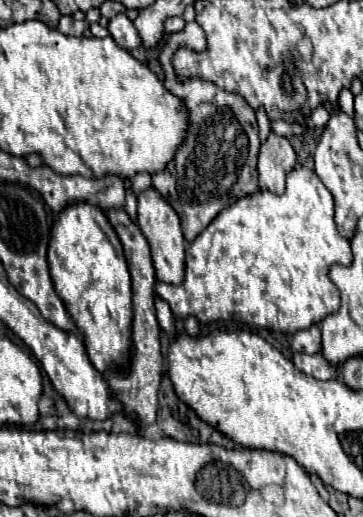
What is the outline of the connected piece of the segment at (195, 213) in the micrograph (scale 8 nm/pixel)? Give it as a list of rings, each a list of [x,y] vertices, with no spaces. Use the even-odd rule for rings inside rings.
[[[197,22],[185,24],[183,32],[169,34],[161,48],[159,60],[165,70],[163,84],[171,94],[185,100],[185,106],[189,110],[189,138],[179,148],[169,166],[153,176],[153,188],[179,214],[185,240],[193,242],[223,208],[259,190],[257,156],[261,142],[257,136],[255,112],[239,94],[225,92],[213,82],[201,82],[199,78],[179,82],[175,76],[169,76],[169,56],[175,54],[181,46],[193,52],[205,50],[207,40]]]

